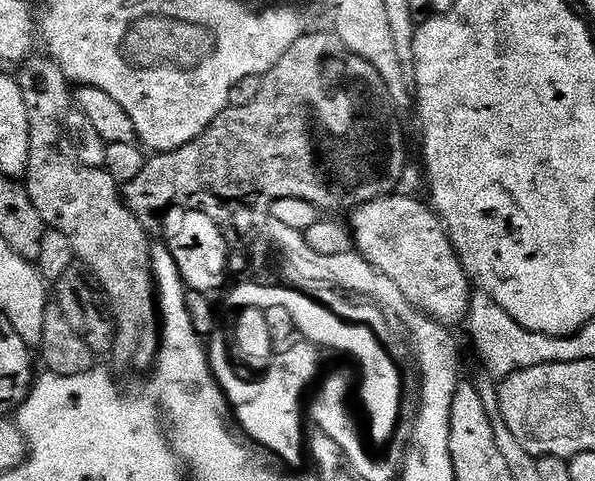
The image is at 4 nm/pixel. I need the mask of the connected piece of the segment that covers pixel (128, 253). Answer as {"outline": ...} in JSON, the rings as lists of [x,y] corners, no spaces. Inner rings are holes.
{"outline":[[[33,56],[20,67],[19,81],[23,88],[23,100],[27,100],[27,120],[31,120],[31,156],[27,189],[39,216],[43,216],[46,227],[63,232],[71,240],[74,255],[101,282],[109,306],[113,309],[113,321],[117,330],[117,341],[111,351],[125,366],[148,371],[156,363],[157,351],[161,349],[161,323],[159,303],[153,280],[153,259],[151,257],[150,235],[146,227],[125,204],[119,183],[105,169],[87,168],[75,156],[75,148],[69,139],[67,119],[71,109],[71,83],[65,70],[48,56]]]}

